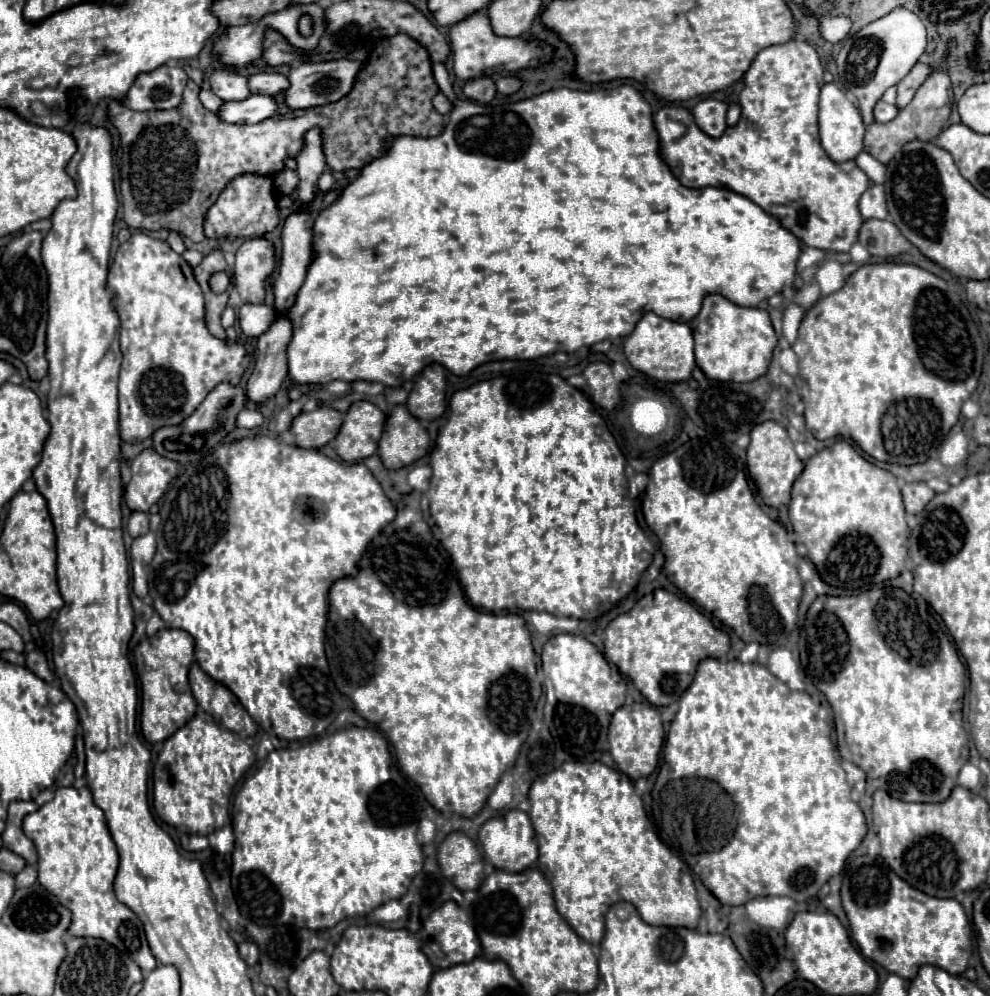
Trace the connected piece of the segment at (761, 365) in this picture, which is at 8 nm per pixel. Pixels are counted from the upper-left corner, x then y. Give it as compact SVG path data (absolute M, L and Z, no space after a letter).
M719 294L705 296L701 312L691 320L691 328L695 336L697 366L711 380L751 382L763 376L777 346L777 334L767 310L743 308Z

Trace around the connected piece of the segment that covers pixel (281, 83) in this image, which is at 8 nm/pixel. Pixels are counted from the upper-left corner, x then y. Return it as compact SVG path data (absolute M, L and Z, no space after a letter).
M261 72L253 74L247 78L251 94L265 94L265 96L275 96L277 92L283 92L289 82L283 74L273 74L273 72Z

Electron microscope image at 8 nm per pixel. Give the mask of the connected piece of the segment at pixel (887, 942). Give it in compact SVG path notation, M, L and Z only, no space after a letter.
M857 856L843 872L843 886L841 886L841 900L843 908L849 918L851 938L857 942L861 954L875 964L883 966L885 970L911 980L917 976L917 970L925 964L939 966L949 974L963 974L967 968L967 960L971 954L971 926L965 916L963 906L955 898L933 898L921 894L909 886L903 878L897 878L889 866L885 866L883 858L871 856Z

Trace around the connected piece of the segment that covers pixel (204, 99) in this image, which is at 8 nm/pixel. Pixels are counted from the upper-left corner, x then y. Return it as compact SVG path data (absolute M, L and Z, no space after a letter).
M201 88L199 100L201 100L201 104L203 104L207 110L211 110L211 112L217 112L219 106L221 106L221 100L219 100L211 90L207 90L207 88Z

